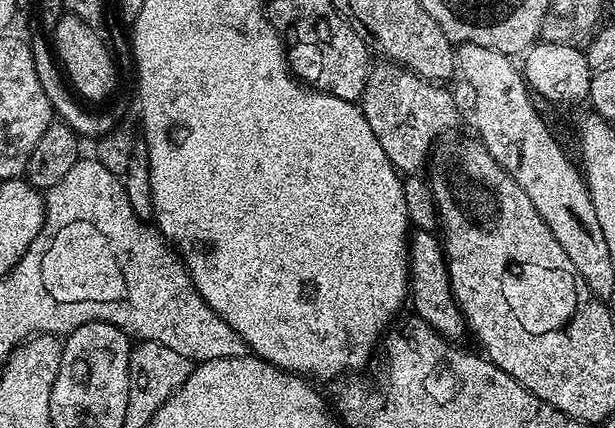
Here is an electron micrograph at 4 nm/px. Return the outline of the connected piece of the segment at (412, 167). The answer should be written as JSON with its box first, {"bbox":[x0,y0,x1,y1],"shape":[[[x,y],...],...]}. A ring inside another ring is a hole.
{"bbox":[362,61,460,175],"shape":[[[381,61],[381,66],[373,65],[368,71],[366,88],[362,99],[362,109],[366,120],[370,124],[370,132],[378,136],[378,144],[382,144],[382,152],[390,160],[390,164],[401,175],[419,175],[423,166],[429,161],[430,155],[438,140],[456,126],[460,114],[456,111],[456,102],[452,99],[452,94],[443,85],[430,82],[426,78],[421,78],[413,70],[406,70],[402,66],[397,66],[394,62]]]}

